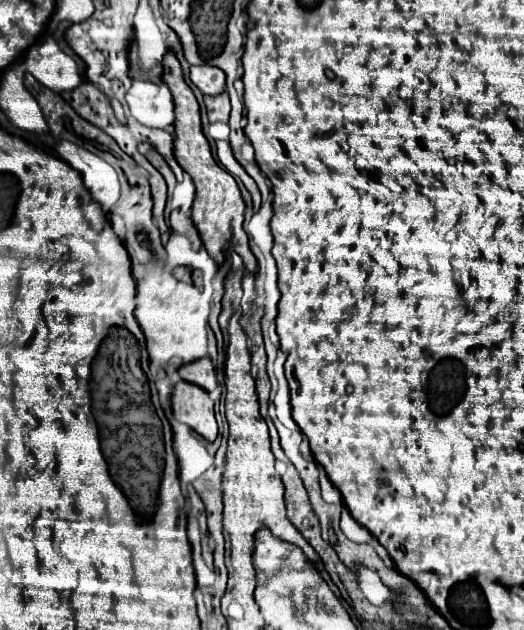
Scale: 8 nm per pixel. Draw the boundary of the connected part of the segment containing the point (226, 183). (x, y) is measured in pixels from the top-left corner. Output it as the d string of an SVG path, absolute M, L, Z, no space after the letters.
M167 50L165 56L163 56L163 82L169 86L169 90L173 94L173 102L175 102L175 140L173 140L175 158L177 158L179 166L193 178L195 188L197 188L195 202L193 202L193 222L195 222L195 226L201 234L203 246L215 258L215 262L221 264L223 262L221 250L227 242L231 242L235 246L235 252L243 258L245 268L255 272L257 260L255 260L253 252L249 250L249 238L243 230L245 202L241 198L241 192L239 192L239 186L237 186L235 178L225 168L221 168L211 154L209 142L207 142L207 138L201 130L199 104L195 100L193 90L183 80L181 64L179 64L173 50Z

